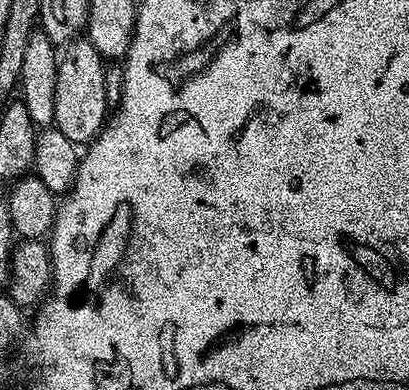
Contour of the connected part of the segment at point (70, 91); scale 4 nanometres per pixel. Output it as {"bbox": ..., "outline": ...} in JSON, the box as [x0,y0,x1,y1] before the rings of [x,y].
{"bbox":[53,37,109,145],"outline":[[[80,37],[74,43],[67,44],[62,52],[57,73],[57,93],[53,113],[55,114],[54,127],[61,133],[65,133],[69,142],[76,145],[90,143],[99,128],[109,118],[106,101],[105,60],[86,37]]]}

